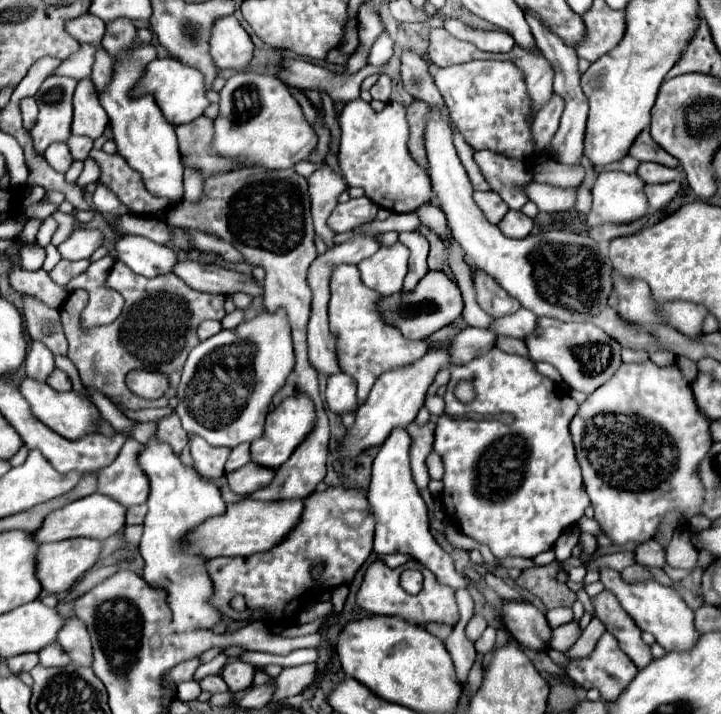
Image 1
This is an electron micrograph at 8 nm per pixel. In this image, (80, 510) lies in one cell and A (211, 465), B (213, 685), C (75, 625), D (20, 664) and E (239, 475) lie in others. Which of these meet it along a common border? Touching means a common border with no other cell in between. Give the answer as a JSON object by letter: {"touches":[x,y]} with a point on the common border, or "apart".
{"A":"apart","B":"apart","C":"apart","D":"apart","E":"apart"}

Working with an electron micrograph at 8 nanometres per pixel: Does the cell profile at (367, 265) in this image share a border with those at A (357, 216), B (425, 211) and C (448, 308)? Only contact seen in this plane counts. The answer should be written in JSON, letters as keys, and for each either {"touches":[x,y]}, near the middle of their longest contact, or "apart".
{"A":"apart","B":"apart","C":{"touches":[392,293]}}

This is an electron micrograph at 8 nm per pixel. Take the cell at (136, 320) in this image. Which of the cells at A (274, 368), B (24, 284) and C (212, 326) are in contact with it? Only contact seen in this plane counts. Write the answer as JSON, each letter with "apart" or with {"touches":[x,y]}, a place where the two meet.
{"A":{"touches":[183,367]},"B":{"touches":[64,300]},"C":{"touches":[203,321]}}

